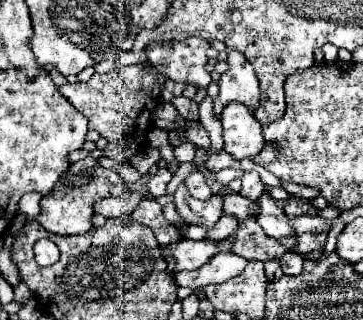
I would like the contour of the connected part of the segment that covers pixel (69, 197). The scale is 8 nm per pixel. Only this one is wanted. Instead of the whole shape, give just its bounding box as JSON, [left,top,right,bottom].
[35,157,128,235]

